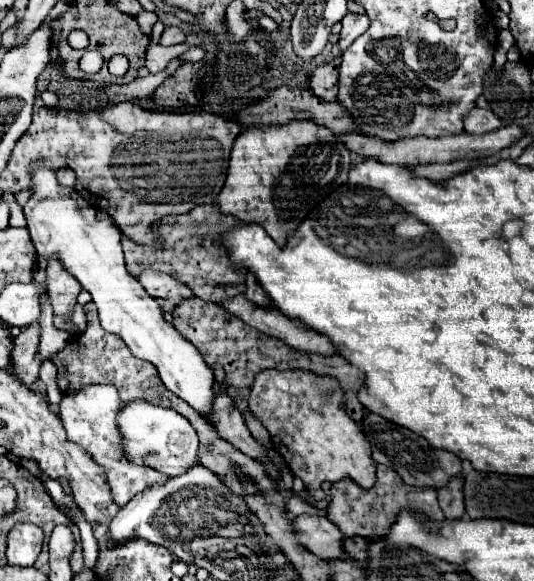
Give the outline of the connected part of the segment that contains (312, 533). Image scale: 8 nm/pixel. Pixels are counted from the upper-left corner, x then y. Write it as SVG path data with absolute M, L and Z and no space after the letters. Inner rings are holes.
M299 515L293 521L299 541L321 559L345 559L343 535L327 517Z

